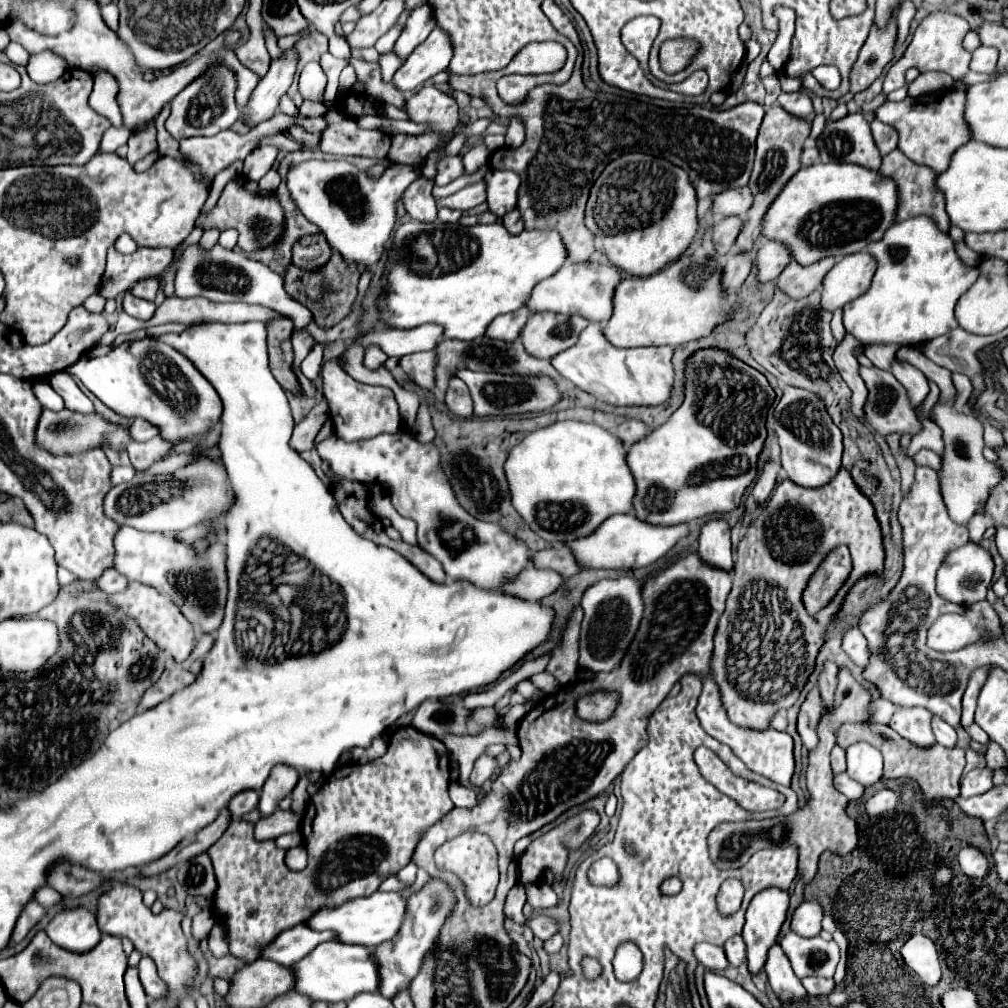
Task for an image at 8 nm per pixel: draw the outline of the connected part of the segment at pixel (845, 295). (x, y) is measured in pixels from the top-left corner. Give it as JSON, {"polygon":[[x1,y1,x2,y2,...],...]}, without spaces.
{"polygon":[[866,251,840,259,822,281,820,309,834,313,836,309,864,295,870,287,874,271,876,261]]}

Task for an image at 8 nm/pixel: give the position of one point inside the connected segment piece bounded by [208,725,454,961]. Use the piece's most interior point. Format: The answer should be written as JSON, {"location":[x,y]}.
{"location":[361,826]}

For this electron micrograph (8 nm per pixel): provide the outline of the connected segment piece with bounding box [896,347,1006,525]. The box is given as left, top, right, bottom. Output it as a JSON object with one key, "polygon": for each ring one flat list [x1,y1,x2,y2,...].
{"polygon":[[900,347,896,353,898,361,912,363,916,369,920,369,928,379,932,379,940,387,940,397,936,405,932,407,932,421,942,429,942,439,944,439,944,453,942,453,942,467,938,471,938,481,940,481,940,493,944,497,944,503,948,507,950,517,956,523,968,525,970,517,980,509,980,505,986,503,990,497,990,491,1000,485,1000,481,1006,477,1006,471,1000,463,992,463,982,455,984,449,984,439,982,439,982,423,970,415,970,413,958,413,954,409,956,401,956,389,952,383,952,373,930,359,926,359,918,349,912,347]]}

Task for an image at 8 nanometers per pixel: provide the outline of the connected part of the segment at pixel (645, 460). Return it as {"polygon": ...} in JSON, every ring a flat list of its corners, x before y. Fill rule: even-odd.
{"polygon":[[708,347,694,351,684,363,684,401,666,423,634,443,626,453,626,465,636,479,634,515,660,527,690,523,712,513,726,513,740,505,746,487,758,477,758,453,766,439,766,411,774,401,768,379,736,359,730,351]]}

